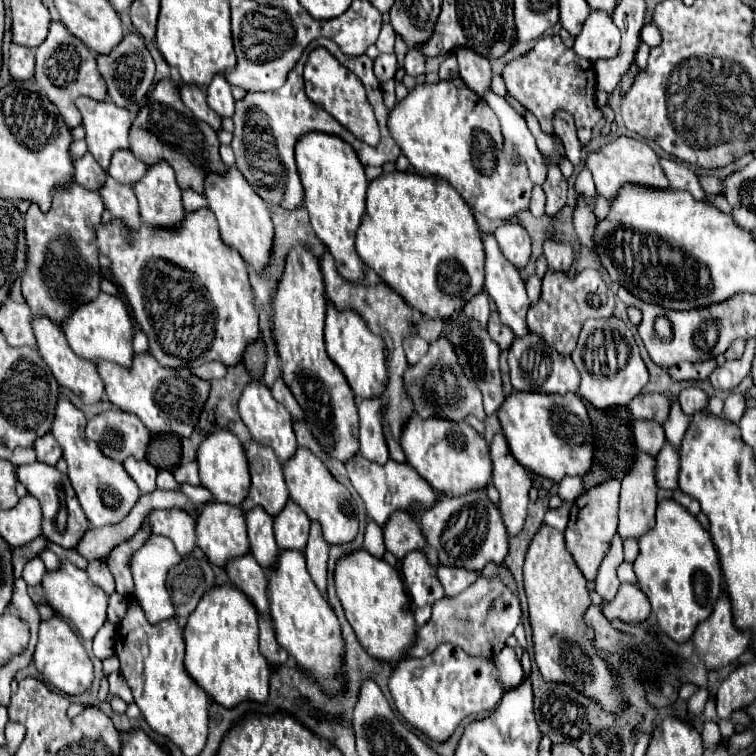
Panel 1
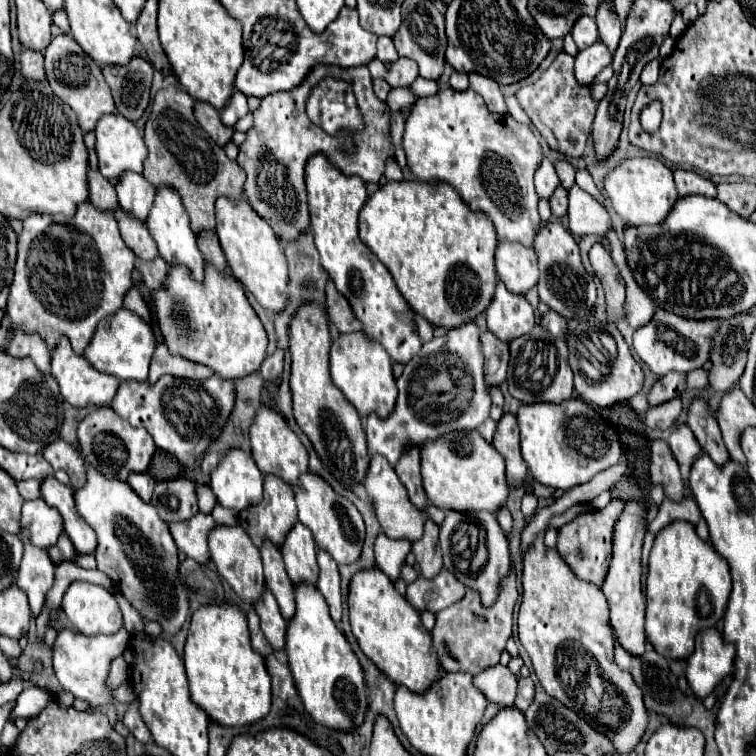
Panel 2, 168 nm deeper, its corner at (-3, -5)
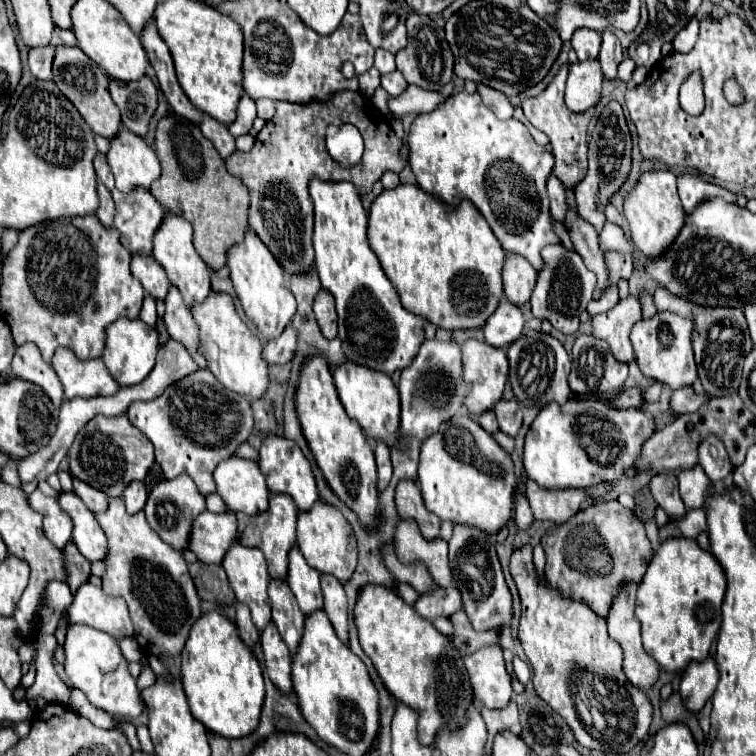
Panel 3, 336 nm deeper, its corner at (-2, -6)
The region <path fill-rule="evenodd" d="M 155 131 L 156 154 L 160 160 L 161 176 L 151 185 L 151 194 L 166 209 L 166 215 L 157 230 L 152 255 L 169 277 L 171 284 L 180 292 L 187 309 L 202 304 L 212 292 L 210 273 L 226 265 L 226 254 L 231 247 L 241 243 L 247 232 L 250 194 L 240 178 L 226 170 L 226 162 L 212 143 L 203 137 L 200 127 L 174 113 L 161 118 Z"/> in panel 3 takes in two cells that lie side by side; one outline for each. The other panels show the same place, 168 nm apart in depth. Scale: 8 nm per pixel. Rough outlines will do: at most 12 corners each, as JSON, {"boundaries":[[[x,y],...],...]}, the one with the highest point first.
{"boundaries":[[[200,127],[155,131],[166,211],[210,271],[247,232],[250,194]],[[166,211],[152,255],[187,309],[212,292],[187,220]]]}

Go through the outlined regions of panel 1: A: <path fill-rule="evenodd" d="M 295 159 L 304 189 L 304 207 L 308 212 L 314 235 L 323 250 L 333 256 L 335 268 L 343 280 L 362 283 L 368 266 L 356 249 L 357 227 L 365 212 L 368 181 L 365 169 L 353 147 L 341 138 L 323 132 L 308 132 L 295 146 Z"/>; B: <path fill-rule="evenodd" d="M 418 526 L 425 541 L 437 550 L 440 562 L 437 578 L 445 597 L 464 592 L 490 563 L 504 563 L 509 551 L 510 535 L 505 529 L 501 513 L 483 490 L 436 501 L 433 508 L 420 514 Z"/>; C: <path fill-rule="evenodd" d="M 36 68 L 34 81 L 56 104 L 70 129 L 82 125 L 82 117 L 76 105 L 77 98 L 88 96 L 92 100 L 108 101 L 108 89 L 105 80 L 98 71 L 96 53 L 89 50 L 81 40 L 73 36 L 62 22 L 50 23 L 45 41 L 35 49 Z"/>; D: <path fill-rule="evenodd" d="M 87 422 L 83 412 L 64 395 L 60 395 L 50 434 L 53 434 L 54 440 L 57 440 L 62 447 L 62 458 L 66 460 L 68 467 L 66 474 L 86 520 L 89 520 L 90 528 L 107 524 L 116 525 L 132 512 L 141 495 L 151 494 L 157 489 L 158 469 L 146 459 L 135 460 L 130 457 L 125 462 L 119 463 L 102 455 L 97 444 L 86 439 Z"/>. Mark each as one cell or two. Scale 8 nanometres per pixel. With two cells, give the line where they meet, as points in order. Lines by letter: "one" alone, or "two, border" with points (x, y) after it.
A: one
B: two, border (440, 565), (465, 567), (477, 573)
C: one
D: two, border (122, 462), (126, 473), (136, 483), (141, 494)

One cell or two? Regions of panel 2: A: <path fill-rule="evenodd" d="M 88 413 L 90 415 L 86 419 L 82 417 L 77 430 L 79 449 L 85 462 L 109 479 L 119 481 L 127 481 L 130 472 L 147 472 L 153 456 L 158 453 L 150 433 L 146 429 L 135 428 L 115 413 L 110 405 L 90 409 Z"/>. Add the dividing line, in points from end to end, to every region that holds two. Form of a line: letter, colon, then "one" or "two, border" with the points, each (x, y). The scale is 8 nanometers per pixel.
A: one

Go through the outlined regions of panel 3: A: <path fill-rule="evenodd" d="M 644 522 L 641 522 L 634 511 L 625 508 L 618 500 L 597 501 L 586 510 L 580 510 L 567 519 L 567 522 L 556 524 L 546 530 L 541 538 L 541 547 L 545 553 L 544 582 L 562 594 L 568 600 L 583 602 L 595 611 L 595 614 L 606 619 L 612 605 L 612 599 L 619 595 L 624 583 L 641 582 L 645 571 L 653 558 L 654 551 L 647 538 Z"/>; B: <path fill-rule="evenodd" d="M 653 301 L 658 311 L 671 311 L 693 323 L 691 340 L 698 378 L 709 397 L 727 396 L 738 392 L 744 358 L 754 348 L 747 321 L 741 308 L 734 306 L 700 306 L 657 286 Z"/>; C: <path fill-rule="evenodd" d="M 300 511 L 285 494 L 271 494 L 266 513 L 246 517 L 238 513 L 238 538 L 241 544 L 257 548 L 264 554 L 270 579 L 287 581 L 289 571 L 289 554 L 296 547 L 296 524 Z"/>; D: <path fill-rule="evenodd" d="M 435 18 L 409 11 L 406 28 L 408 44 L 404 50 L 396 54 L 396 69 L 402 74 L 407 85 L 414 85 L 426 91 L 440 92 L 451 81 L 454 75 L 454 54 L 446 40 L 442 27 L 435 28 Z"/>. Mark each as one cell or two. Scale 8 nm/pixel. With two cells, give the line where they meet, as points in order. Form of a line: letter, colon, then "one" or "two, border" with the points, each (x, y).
A: one
B: one
C: one
D: one

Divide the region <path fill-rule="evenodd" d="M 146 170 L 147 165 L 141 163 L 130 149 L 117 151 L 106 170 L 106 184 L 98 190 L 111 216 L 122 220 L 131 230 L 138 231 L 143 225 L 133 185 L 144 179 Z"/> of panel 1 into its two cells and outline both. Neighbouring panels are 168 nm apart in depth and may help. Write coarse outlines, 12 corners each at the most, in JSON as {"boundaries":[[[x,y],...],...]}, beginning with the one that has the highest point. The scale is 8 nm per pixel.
{"boundaries":[[[130,149],[113,153],[106,173],[133,187],[147,165]],[[112,176],[98,190],[114,219],[131,229],[143,225],[133,187]]]}

